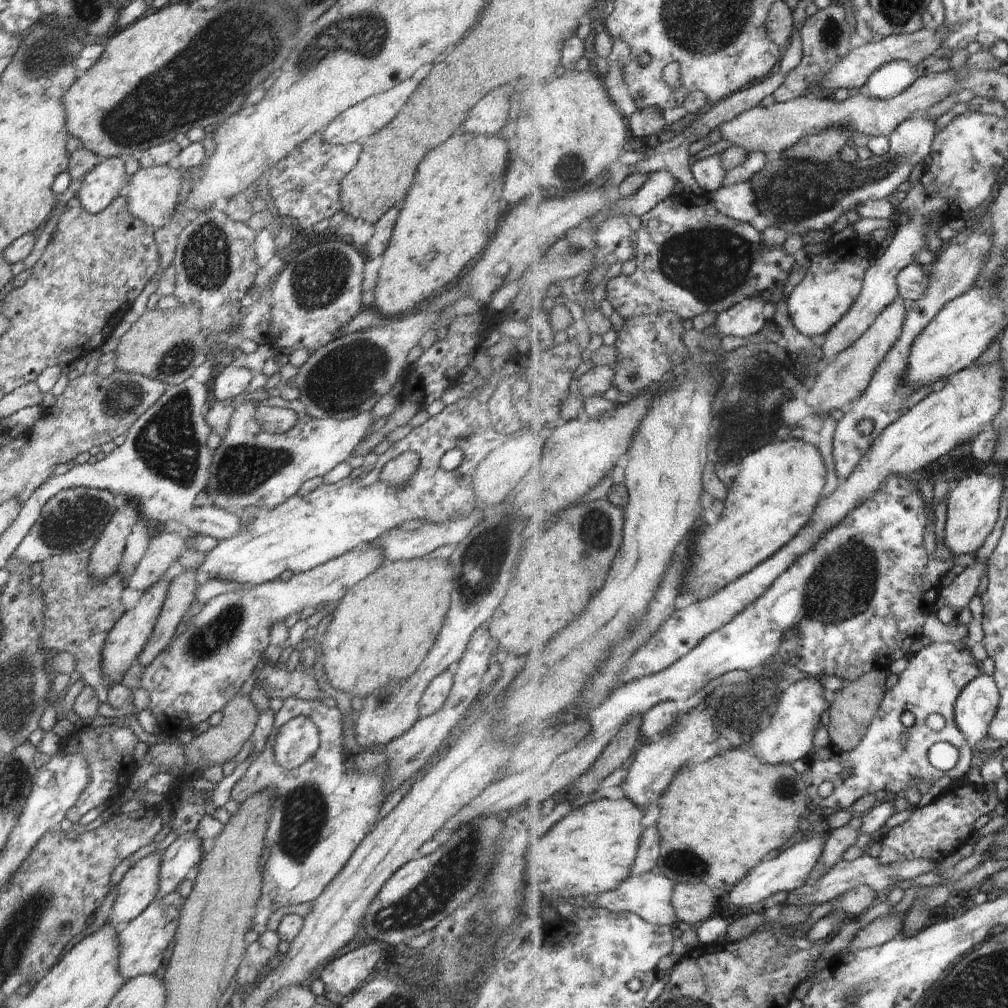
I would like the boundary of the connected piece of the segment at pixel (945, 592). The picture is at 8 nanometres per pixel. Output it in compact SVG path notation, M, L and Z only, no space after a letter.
M975 561L969 568L964 569L950 584L943 588L939 598L939 608L954 608L956 612L962 612L970 606L970 602L976 598L978 588L982 584L984 574L989 572L989 563Z

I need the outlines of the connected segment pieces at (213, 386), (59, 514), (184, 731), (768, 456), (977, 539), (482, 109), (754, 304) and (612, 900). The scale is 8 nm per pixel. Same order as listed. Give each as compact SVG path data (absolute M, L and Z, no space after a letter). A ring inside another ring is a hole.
M230 364L210 383L211 397L223 401L232 399L237 394L246 393L252 377L252 372L247 368Z
M74 487L56 493L42 506L40 518L30 527L12 557L31 565L42 562L49 556L62 556L64 552L90 551L108 526L114 512L122 508L125 502L121 497L104 489ZM66 498L70 500L66 502Z
M368 543L308 572L292 575L288 582L276 579L251 585L201 605L191 613L184 632L173 638L168 648L142 672L139 688L144 688L150 696L147 709L156 718L158 727L168 737L187 736L194 726L220 712L239 694L260 656L271 648L270 628L274 624L284 622L296 612L306 615L324 602L339 603L348 588L378 570L385 560L384 552L375 543Z
M788 438L780 444L768 444L759 450L750 453L742 460L740 474L734 480L728 492L724 514L720 514L720 520L716 527L708 527L696 537L697 547L694 556L694 570L692 576L686 577L683 592L692 593L702 601L704 584L716 584L722 588L728 588L735 580L746 576L754 568L771 559L772 556L787 547L803 530L811 523L820 504L822 492L828 482L828 473L824 456L818 446L802 439Z
M974 472L955 485L948 500L948 519L946 524L945 545L958 558L961 554L975 554L986 544L988 536L1000 518L1002 498L1006 484L1002 476L990 476L986 472Z
M508 86L496 88L494 92L486 94L474 108L470 108L466 122L462 124L462 130L466 130L468 134L488 134L488 136L500 134L502 126L504 130L510 131L508 126L511 126L514 117L514 108L512 112L508 112L510 96L512 88Z
M756 296L750 300L744 300L744 304L738 304L736 308L730 308L717 316L714 324L724 336L742 336L750 338L766 328L766 300L762 296Z
M659 871L628 877L616 890L593 896L595 906L604 907L611 912L635 912L644 920L656 925L668 925L680 928L678 912L675 908L675 890L677 882Z

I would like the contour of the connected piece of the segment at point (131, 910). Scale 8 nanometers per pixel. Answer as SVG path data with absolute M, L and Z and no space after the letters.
M164 851L154 852L145 858L140 859L134 866L131 866L122 880L119 882L118 894L111 907L110 926L120 929L148 908L149 904L158 897L158 874L160 874L160 863L162 862Z

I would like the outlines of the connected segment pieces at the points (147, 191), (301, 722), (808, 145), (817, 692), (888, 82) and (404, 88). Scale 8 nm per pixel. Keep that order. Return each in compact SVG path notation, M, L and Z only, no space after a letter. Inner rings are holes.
M175 164L140 167L129 176L129 181L124 191L128 200L128 212L132 213L140 222L144 222L150 228L155 228L158 233L165 232L166 224L171 222L175 208L179 202L183 174Z
M298 714L278 730L274 760L284 769L293 769L313 758L319 748L319 730L308 716Z
M836 126L832 130L816 133L799 140L795 147L783 153L790 156L790 160L813 160L822 164L832 162L839 156L840 150L846 146L846 141L852 138L852 130L846 126Z
M808 675L808 678L792 684L778 702L772 720L765 723L762 730L752 738L749 746L770 764L793 764L798 760L810 758L814 750L814 736L822 727L822 714L829 710L832 696L822 684L821 678L816 676Z
M930 56L922 66L914 66L908 61L889 62L879 68L861 88L861 94L892 100L906 92L920 77L946 72L950 69L950 60Z
M406 80L406 82L400 82L398 86L394 86L392 90L388 92L382 92L378 96L372 96L372 98L365 98L358 104L348 108L344 112L340 113L340 116L336 116L334 120L322 131L324 136L324 143L332 144L332 146L338 146L340 144L356 143L360 142L362 136L370 136L370 134L376 134L380 128L384 128L404 106L404 102L412 96L412 92L416 90L418 82L416 80Z

